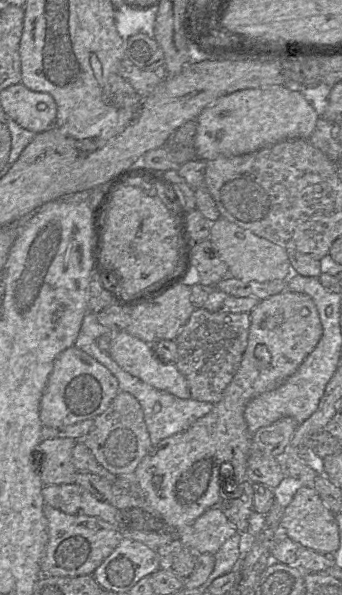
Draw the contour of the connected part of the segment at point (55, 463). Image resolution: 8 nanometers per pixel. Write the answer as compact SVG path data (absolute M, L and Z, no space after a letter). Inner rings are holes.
M72 438L45 439L39 444L44 452L40 477L44 485L75 483L77 470L72 462L72 451L77 440Z

